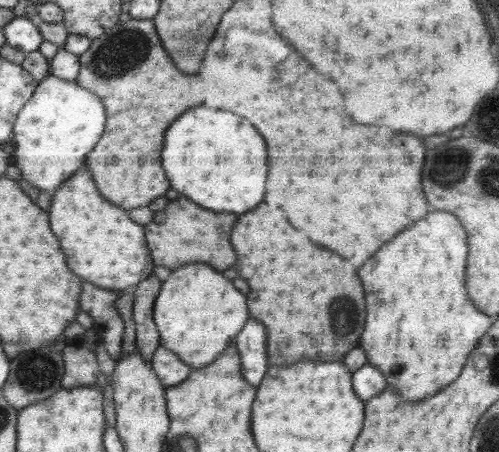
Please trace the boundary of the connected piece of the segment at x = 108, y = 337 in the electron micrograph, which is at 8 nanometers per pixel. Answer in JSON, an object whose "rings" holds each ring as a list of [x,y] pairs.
{"rings":[[[83,282],[81,294],[81,310],[87,312],[94,324],[102,331],[106,350],[111,359],[118,361],[122,356],[123,336],[125,335],[125,320],[115,309],[115,300],[121,291],[104,289],[89,282]]]}

